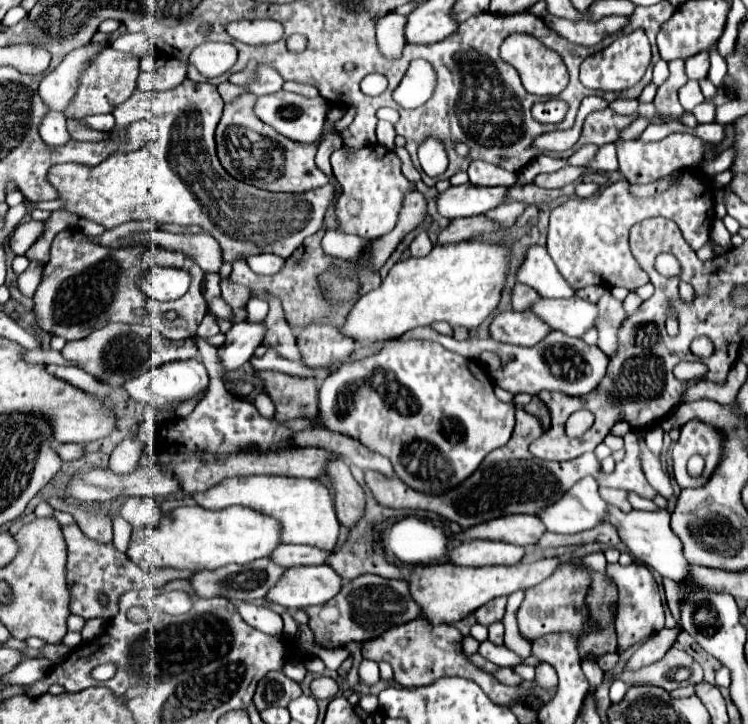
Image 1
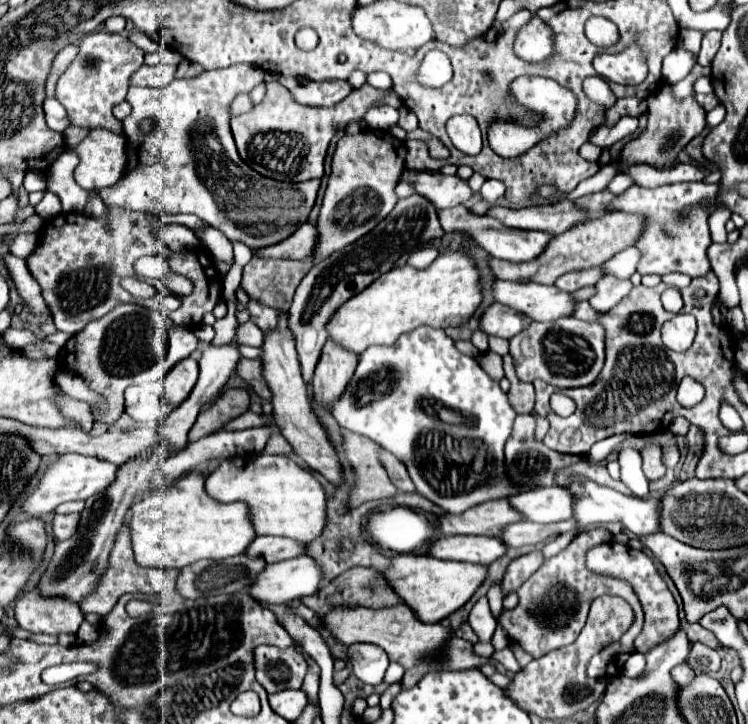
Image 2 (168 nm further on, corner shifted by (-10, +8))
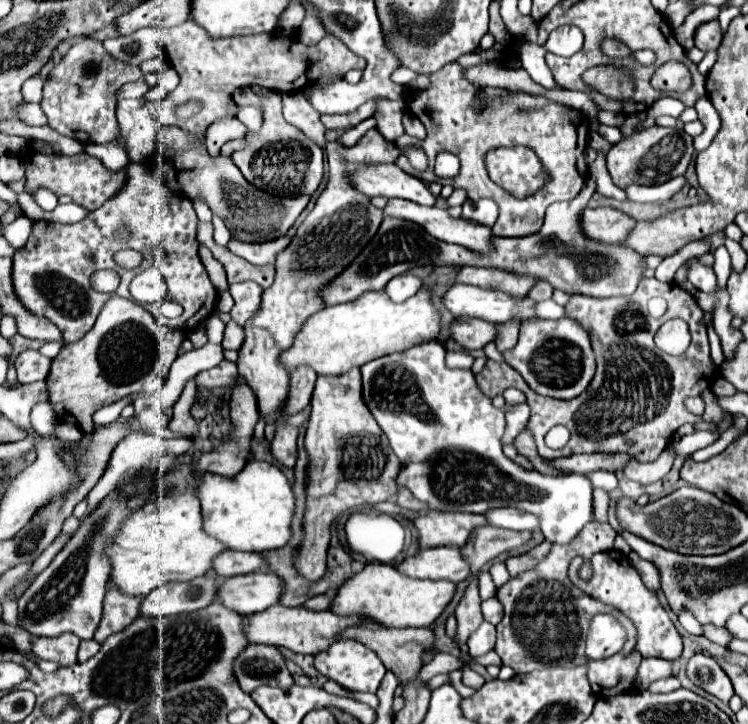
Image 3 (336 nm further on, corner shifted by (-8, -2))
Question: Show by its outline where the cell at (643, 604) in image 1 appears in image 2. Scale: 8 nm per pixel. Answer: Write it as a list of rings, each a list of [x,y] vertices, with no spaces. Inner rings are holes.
[[[609,542],[609,544],[601,544],[601,546],[593,548],[593,550],[589,550],[589,554],[587,554],[587,566],[593,572],[609,574],[609,576],[627,580],[633,586],[633,590],[635,590],[641,606],[643,606],[643,612],[645,612],[643,630],[639,632],[639,636],[633,642],[637,652],[647,652],[651,646],[663,642],[667,636],[671,636],[679,628],[677,602],[675,602],[673,594],[669,592],[665,580],[659,576],[653,560],[645,552],[631,550],[629,546],[623,546],[623,544],[617,544],[617,542]]]

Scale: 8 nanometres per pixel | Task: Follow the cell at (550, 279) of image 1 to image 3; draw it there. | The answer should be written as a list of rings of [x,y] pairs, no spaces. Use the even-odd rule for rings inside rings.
[[[391,198],[383,208],[383,214],[391,218],[415,222],[435,238],[443,242],[463,244],[465,248],[471,248],[475,252],[487,252],[489,238],[493,236],[491,228],[485,228],[475,222],[467,222],[463,218],[451,218],[445,208],[421,206],[401,198]]]

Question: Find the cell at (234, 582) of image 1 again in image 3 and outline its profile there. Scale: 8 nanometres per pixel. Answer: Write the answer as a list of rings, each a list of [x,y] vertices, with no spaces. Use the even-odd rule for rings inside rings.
[[[201,576],[179,584],[165,584],[141,600],[139,616],[161,618],[195,612],[215,602],[215,592],[215,576]]]

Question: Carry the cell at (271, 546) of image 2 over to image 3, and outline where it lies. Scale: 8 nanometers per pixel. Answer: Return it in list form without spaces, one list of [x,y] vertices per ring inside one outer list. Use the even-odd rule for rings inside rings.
[[[225,550],[213,558],[213,568],[219,576],[237,576],[255,570],[265,570],[265,560],[257,552],[239,552],[239,550]]]

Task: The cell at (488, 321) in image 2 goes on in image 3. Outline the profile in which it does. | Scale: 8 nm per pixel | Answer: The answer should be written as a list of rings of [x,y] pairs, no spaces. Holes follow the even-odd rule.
[[[461,316],[451,322],[451,340],[463,346],[465,350],[483,348],[487,342],[495,340],[495,336],[497,336],[495,324],[479,318]]]

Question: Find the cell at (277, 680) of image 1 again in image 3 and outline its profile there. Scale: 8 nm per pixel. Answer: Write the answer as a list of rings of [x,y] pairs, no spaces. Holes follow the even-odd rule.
[[[247,644],[233,660],[233,676],[243,692],[253,692],[261,684],[289,688],[293,678],[285,666],[283,654],[275,646]]]

